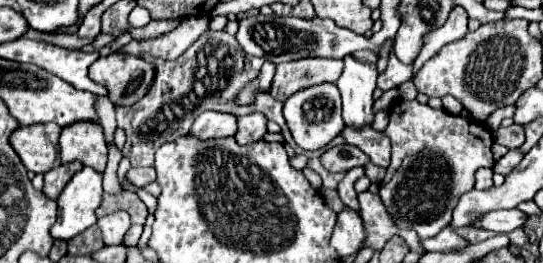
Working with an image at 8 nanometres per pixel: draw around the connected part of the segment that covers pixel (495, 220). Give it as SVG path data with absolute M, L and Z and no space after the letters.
M511 208L511 210L495 210L495 212L489 212L481 220L477 220L475 226L493 230L497 234L507 234L511 230L523 228L525 220L527 220L527 214L523 214L517 208Z

